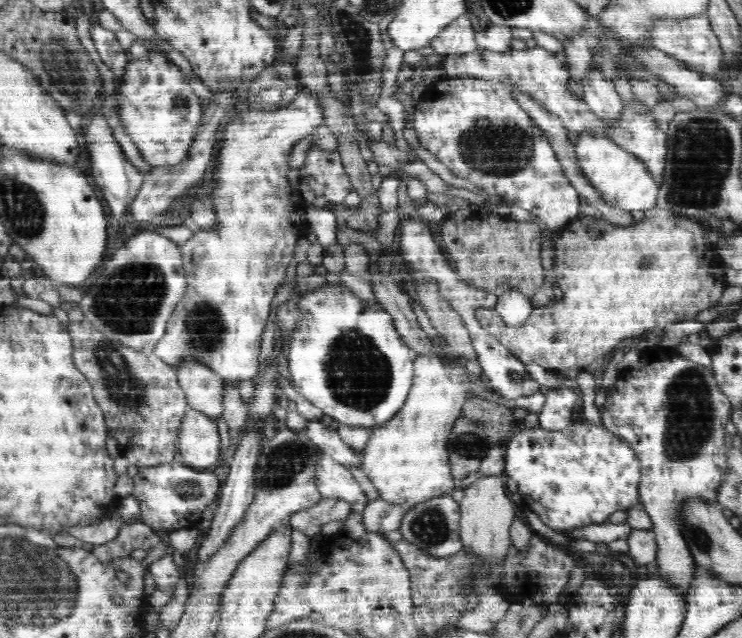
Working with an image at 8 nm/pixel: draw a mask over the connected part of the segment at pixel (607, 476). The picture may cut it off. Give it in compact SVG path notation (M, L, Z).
M581 418L570 423L564 430L522 430L518 428L514 438L506 442L505 478L520 484L520 497L526 506L536 512L540 520L556 532L572 533L608 521L608 516L617 511L630 509L639 503L642 466L638 454L630 444L613 431L600 424L590 424Z

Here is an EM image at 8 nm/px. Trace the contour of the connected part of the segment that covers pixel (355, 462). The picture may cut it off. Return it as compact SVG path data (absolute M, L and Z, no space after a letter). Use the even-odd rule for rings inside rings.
M308 420L308 428L303 432L315 446L318 446L324 454L330 456L331 460L336 461L342 467L346 469L363 467L361 455L349 448L336 430L325 427L320 420Z

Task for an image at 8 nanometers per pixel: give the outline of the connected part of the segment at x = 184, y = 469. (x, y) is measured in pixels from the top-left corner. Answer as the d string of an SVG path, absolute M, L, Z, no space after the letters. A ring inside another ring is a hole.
M179 460L142 470L134 478L134 498L140 503L140 517L143 524L153 531L172 532L191 529L200 524L206 507L217 504L223 479L214 472L198 472L192 467L183 465Z

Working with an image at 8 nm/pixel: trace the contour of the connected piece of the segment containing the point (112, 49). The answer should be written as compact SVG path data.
M93 24L90 28L90 38L96 47L100 58L106 66L111 68L115 75L116 88L114 90L114 98L119 91L119 84L121 83L121 76L124 74L126 65L131 61L129 52L124 51L122 46L118 43L114 32L102 28L102 25Z

